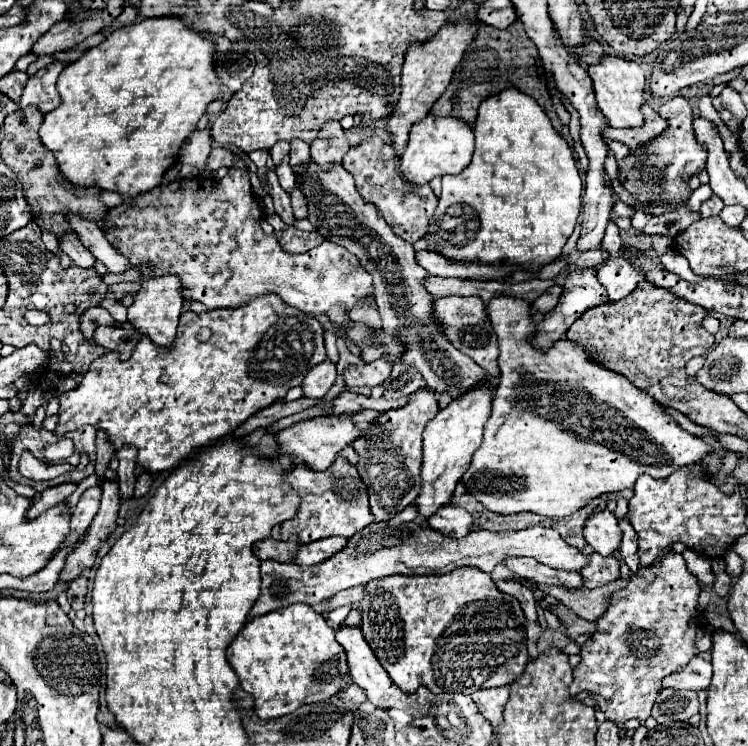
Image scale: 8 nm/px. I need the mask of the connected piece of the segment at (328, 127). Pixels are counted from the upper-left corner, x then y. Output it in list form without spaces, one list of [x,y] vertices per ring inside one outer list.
[[[326,121],[322,129],[318,129],[316,139],[310,143],[310,153],[318,165],[330,165],[338,163],[348,151],[348,147],[350,145],[340,121]]]

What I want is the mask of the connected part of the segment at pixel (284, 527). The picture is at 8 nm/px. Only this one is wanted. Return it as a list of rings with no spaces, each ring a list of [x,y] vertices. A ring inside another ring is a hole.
[[[338,457],[326,471],[316,473],[304,465],[294,465],[292,471],[284,475],[284,481],[298,493],[300,507],[296,515],[280,525],[280,539],[288,539],[290,535],[298,535],[298,543],[310,543],[316,539],[342,535],[352,537],[374,521],[374,515],[368,505],[368,491],[364,481],[360,479],[354,465],[346,459]]]

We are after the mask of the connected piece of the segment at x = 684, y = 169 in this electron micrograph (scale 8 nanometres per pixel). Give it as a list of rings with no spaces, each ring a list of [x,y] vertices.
[[[672,97],[660,107],[660,115],[670,121],[670,127],[664,131],[664,135],[660,135],[660,139],[654,139],[654,143],[646,143],[644,147],[630,151],[630,155],[620,161],[620,175],[626,177],[620,177],[622,185],[626,187],[626,191],[636,195],[642,205],[652,203],[652,215],[660,215],[682,205],[692,193],[692,189],[684,181],[688,181],[706,165],[706,147],[696,139],[690,101],[686,97]]]

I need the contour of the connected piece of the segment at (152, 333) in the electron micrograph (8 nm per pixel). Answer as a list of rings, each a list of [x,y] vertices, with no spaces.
[[[162,275],[142,281],[140,291],[134,295],[132,307],[128,307],[128,321],[146,333],[156,345],[172,345],[176,337],[178,319],[182,315],[184,307],[184,295],[182,295],[182,283],[176,279],[176,275]]]

